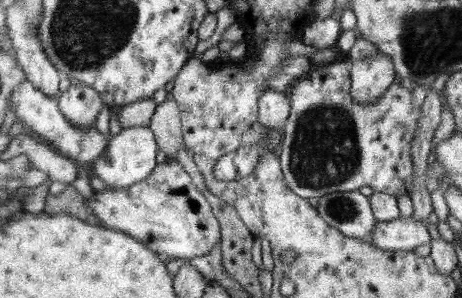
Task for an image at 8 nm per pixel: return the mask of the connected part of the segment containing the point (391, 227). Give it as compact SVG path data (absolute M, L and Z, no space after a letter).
M397 218L391 222L375 222L369 242L379 250L409 250L431 242L427 226L411 218Z

